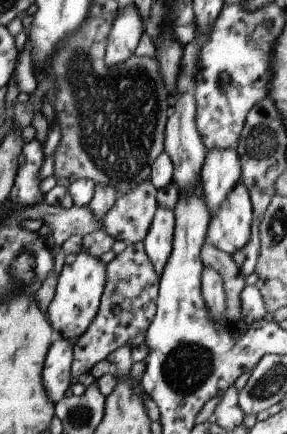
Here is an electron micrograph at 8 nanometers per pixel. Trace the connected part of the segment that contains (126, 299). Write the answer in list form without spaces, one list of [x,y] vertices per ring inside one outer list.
[[[142,241],[134,242],[126,245],[125,249],[114,256],[105,266],[105,284],[100,298],[98,311],[93,317],[91,324],[87,330],[78,336],[72,346],[72,361],[70,364],[70,376],[77,378],[79,374],[89,373],[91,367],[99,360],[103,360],[106,356],[116,348],[127,345],[135,338],[139,332],[145,332],[151,318],[156,311],[156,298],[158,295],[157,283],[160,277],[155,272],[147,253],[145,252]]]

